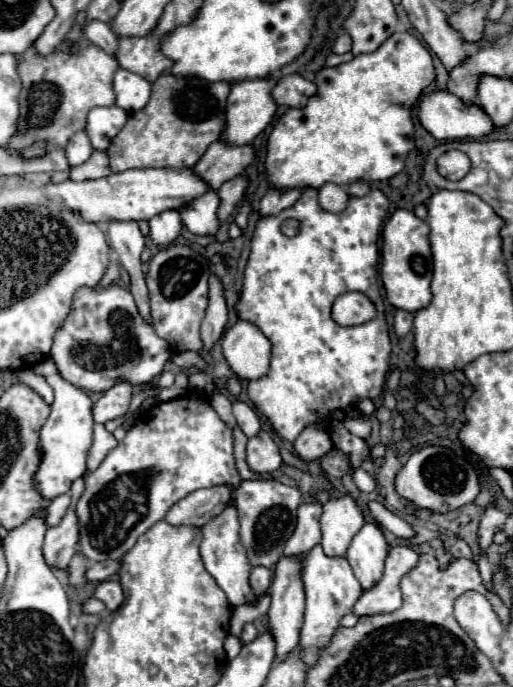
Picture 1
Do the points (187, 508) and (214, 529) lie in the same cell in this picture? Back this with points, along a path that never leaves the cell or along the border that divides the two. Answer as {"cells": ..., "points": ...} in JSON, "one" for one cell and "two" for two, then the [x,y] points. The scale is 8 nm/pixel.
{"cells":"two","points":[[199,528],[210,521],[210,519],[216,517],[216,515],[219,515],[228,505],[230,490],[227,485]]}

